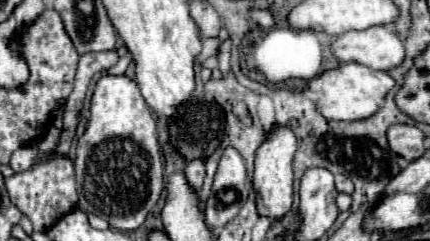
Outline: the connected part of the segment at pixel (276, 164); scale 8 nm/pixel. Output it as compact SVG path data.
M274 126L258 146L254 162L254 190L258 214L278 220L292 208L292 158L296 146L296 136L288 126Z

